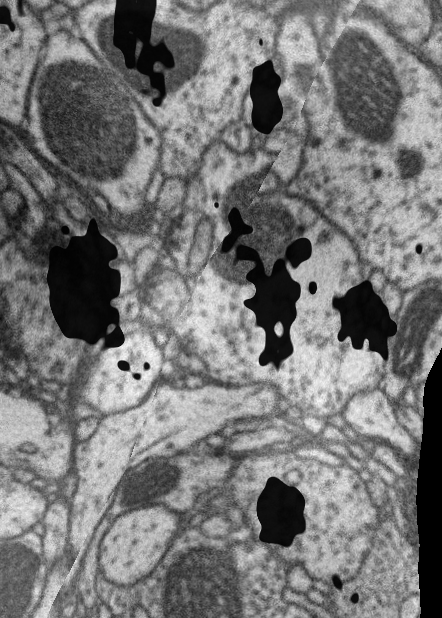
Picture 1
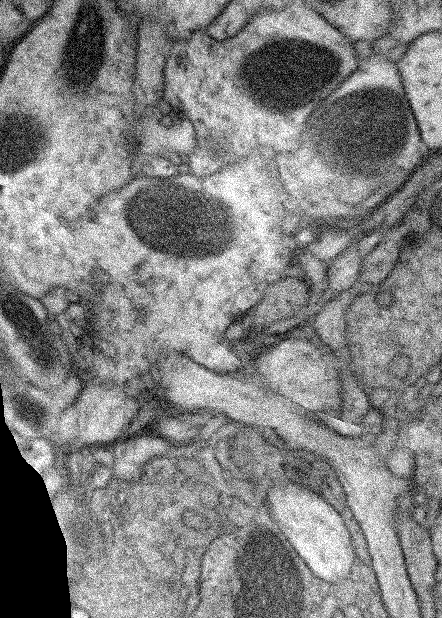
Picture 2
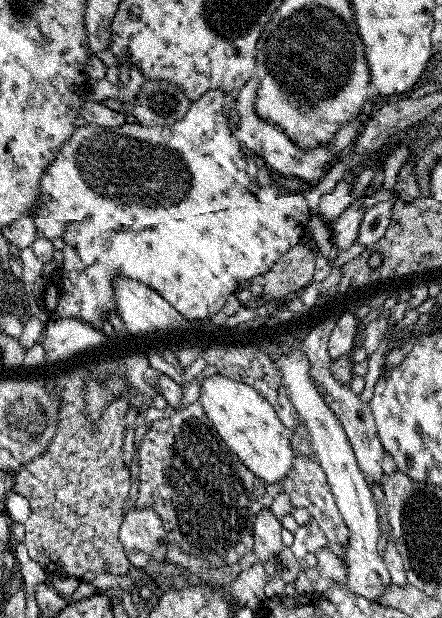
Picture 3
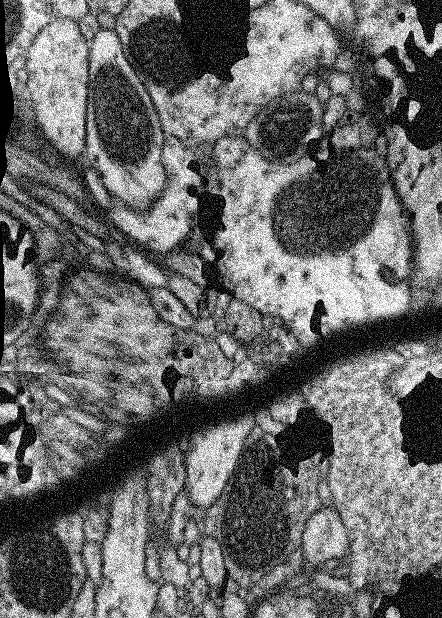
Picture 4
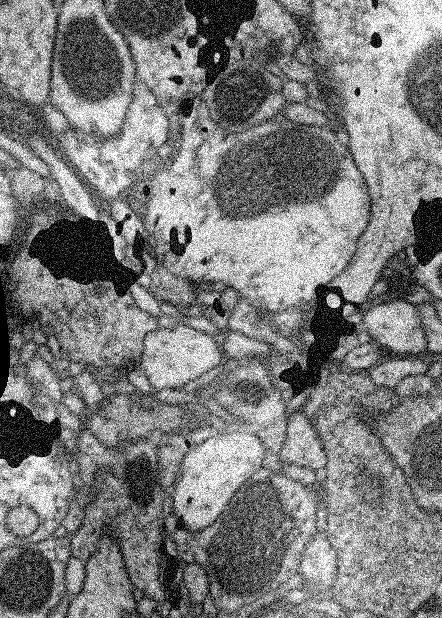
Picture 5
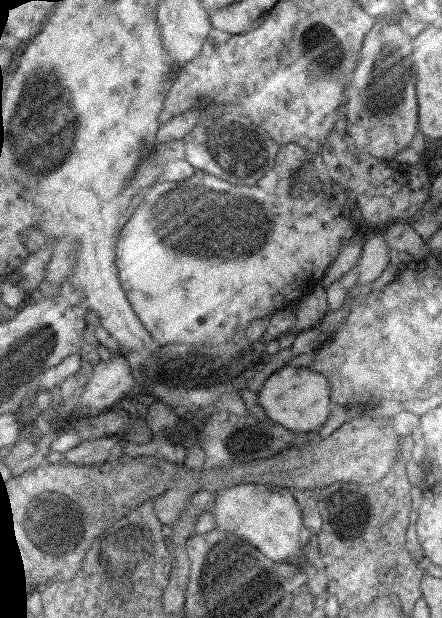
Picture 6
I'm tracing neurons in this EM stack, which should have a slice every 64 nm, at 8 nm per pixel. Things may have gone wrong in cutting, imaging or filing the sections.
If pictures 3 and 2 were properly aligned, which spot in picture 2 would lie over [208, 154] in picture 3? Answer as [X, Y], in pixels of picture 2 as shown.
[256, 204]

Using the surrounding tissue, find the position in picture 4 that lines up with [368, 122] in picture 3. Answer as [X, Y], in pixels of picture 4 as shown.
[90, 191]

